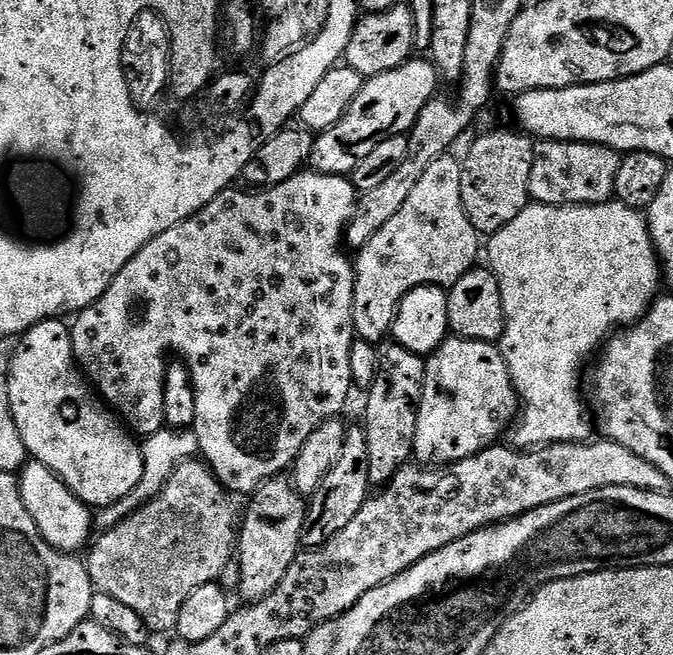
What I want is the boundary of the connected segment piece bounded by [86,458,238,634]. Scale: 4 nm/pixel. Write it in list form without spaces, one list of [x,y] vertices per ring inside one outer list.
[[[203,459],[184,460],[175,465],[164,489],[153,500],[129,512],[121,524],[95,537],[86,556],[88,573],[95,591],[110,594],[130,606],[144,619],[149,633],[171,633],[178,622],[182,602],[198,590],[198,586],[217,583],[229,571],[238,552],[238,512],[232,505],[229,489],[221,484],[215,471]]]

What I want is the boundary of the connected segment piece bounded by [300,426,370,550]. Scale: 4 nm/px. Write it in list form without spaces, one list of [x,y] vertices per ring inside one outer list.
[[[349,427],[344,434],[344,445],[342,452],[338,454],[338,462],[330,466],[326,478],[322,478],[318,490],[307,501],[301,545],[308,550],[322,547],[331,536],[338,534],[338,530],[342,530],[342,526],[346,526],[346,522],[354,519],[354,514],[358,514],[358,510],[362,510],[362,506],[369,499],[366,434],[363,427]]]

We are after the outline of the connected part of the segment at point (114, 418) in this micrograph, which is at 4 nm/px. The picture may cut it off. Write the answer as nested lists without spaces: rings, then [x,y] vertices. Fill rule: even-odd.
[[[60,318],[43,320],[19,337],[18,343],[20,343],[20,345],[17,346],[16,353],[12,356],[12,365],[6,369],[6,375],[9,380],[10,410],[14,414],[14,422],[18,422],[18,434],[22,434],[22,442],[26,442],[26,450],[28,451],[29,457],[31,457],[33,461],[45,464],[51,472],[56,473],[56,475],[60,477],[61,482],[74,493],[82,503],[87,504],[88,507],[93,510],[99,510],[99,508],[108,508],[111,504],[113,504],[113,506],[119,505],[120,500],[126,498],[126,494],[130,494],[130,490],[134,490],[134,486],[138,486],[138,482],[142,478],[144,454],[137,437],[125,427],[121,417],[93,391],[89,381],[82,375],[81,369],[76,362],[76,355],[72,352],[72,329],[67,323],[64,323],[65,321]]]

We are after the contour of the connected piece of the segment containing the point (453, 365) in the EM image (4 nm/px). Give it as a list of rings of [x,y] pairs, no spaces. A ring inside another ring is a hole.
[[[446,339],[436,352],[427,357],[424,389],[416,413],[418,422],[412,435],[412,451],[421,465],[451,466],[493,447],[499,441],[496,439],[503,432],[505,435],[506,429],[518,416],[518,397],[499,347],[486,340]]]

